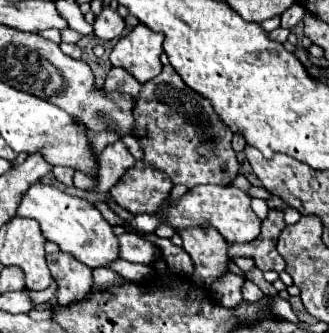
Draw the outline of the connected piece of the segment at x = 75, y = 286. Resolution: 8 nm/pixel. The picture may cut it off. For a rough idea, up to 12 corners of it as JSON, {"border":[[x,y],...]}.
{"border":[[62,251],[46,261],[58,285],[56,301],[82,301],[92,271]]}

